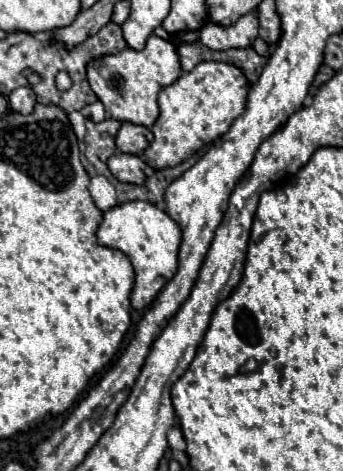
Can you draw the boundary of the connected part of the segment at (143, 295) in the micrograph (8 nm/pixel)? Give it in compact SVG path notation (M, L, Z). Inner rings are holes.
M125 202L109 208L103 214L103 220L97 230L97 242L107 248L121 250L135 268L135 286L131 290L131 306L135 310L145 310L159 290L175 276L177 272L177 252L181 244L179 226L155 204L151 202Z

